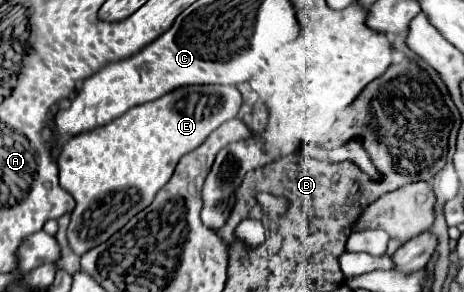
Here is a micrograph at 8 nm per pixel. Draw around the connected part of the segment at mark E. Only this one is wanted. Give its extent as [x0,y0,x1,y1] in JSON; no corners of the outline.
[58,85,242,255]

